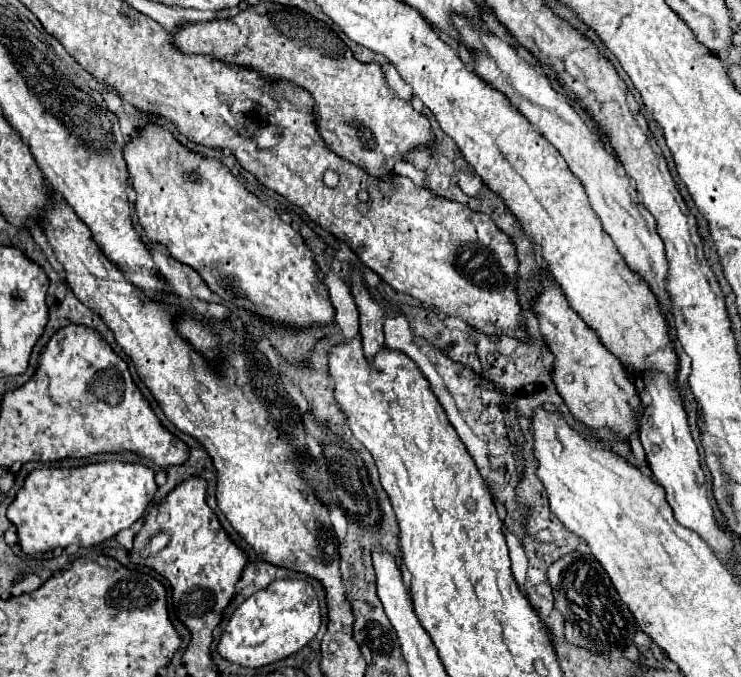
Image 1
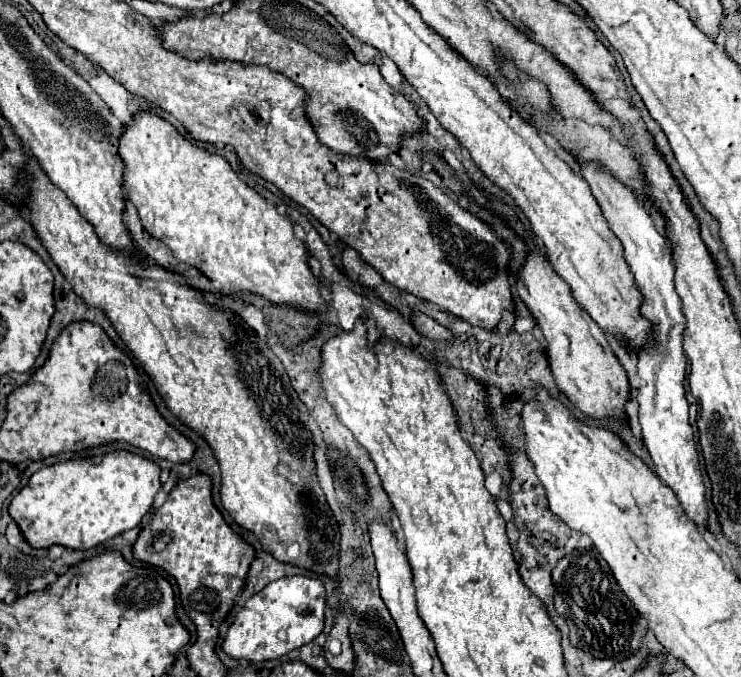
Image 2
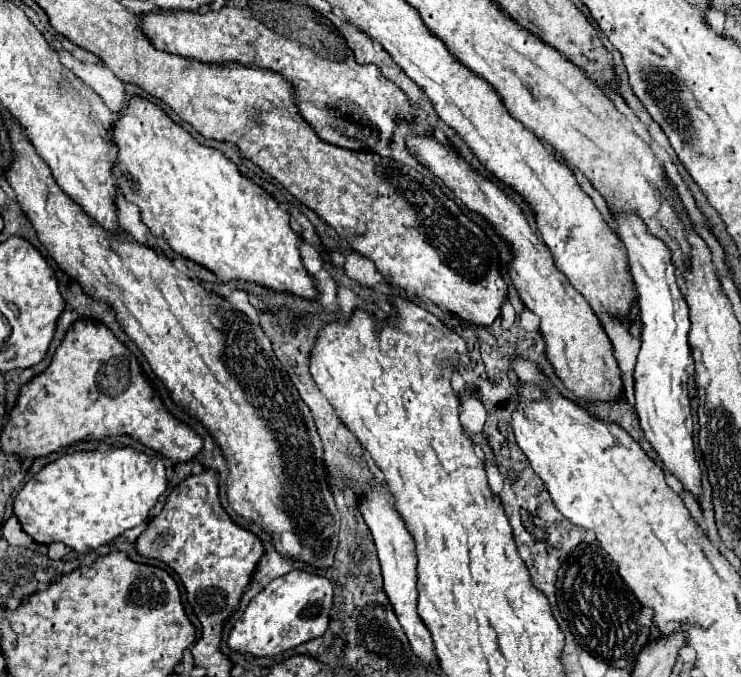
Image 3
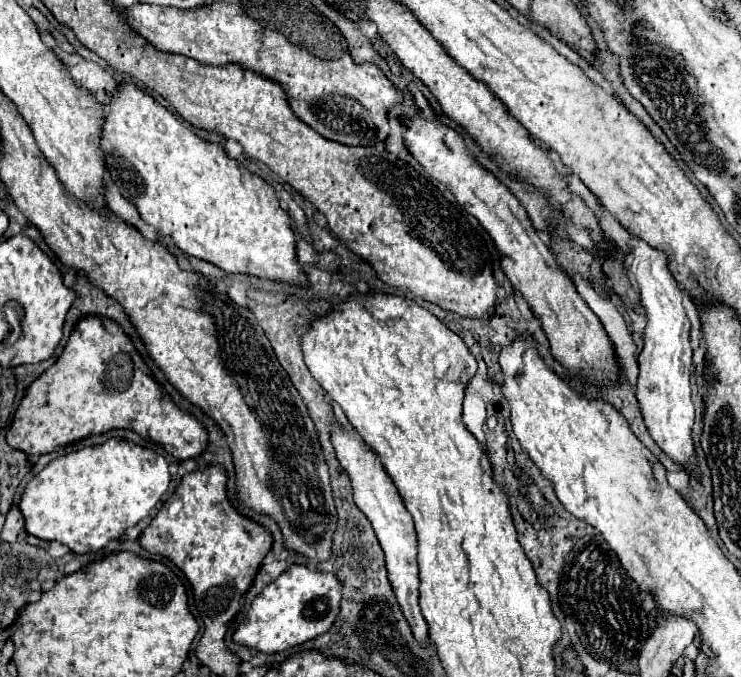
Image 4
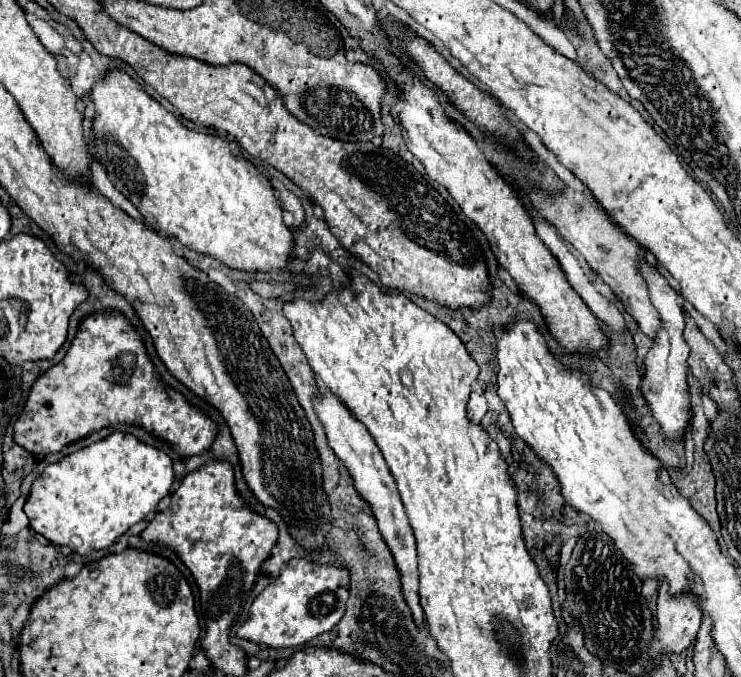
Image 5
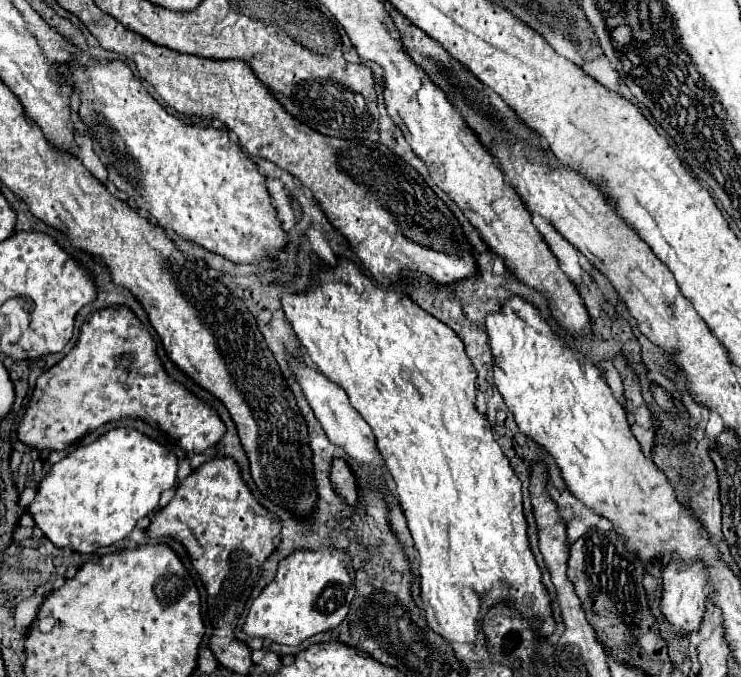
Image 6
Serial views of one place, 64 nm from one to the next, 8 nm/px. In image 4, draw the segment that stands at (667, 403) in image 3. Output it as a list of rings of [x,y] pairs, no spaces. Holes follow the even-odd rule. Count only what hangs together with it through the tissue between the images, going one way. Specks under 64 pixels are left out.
[[[634,238],[628,242],[630,248],[630,272],[638,284],[642,304],[648,312],[648,324],[644,328],[644,350],[640,354],[640,376],[636,386],[636,396],[642,408],[644,422],[650,430],[650,436],[658,442],[658,446],[678,464],[686,466],[690,462],[690,468],[694,470],[694,444],[692,444],[692,424],[694,424],[694,404],[690,400],[690,368],[692,368],[692,346],[690,346],[690,320],[682,308],[682,290],[678,288],[676,280],[672,278],[668,266],[666,266],[666,254],[650,248],[642,240]]]

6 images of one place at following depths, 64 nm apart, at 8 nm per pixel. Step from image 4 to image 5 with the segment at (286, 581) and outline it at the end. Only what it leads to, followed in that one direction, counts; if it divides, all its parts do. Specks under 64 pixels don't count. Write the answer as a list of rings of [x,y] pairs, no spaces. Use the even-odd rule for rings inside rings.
[[[292,558],[280,576],[256,596],[248,620],[238,628],[238,636],[272,648],[288,648],[300,646],[322,632],[330,632],[346,612],[350,596],[348,580],[350,576],[342,566]]]

